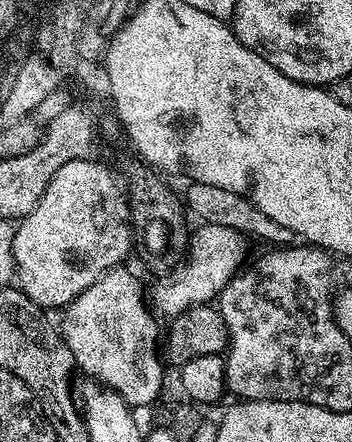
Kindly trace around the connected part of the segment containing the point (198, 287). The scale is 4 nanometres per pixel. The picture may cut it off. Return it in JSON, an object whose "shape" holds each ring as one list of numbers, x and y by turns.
{"shape":[[209,222,197,225,197,230,193,229,190,234,190,241,186,246,186,255,188,254,188,259,185,260,184,266,180,266,176,271,173,272,169,278,160,278,156,283,153,284,152,290,150,286,150,306,153,311,168,314,167,316,175,316,181,314,184,310,190,309,192,306,203,306,205,304,211,303,213,300,219,299,220,291,223,290,224,285,226,285,234,275,239,274,242,267,245,265,244,257,248,254,248,245,250,245,249,239,243,234,239,234,234,228,222,228,222,224,210,224]]}

